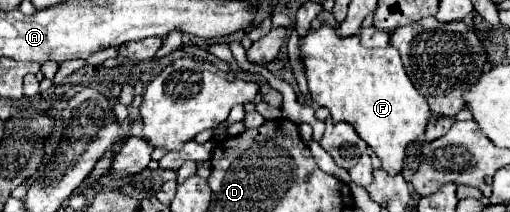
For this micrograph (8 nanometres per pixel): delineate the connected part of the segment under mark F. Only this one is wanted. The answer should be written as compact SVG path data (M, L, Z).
M322 25L320 29L310 29L300 37L300 57L306 67L306 79L312 99L320 107L328 107L334 121L348 121L350 125L354 125L356 133L372 147L388 173L400 173L406 157L406 147L424 133L430 117L428 103L424 101L424 97L420 97L412 81L408 79L400 53L396 53L394 47L368 49L360 43L358 35L342 37L334 27Z

